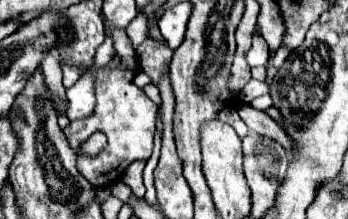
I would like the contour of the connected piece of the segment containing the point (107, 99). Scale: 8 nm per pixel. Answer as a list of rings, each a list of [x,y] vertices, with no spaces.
[[[122,29],[114,31],[114,47],[116,55],[112,61],[102,67],[96,73],[96,109],[92,117],[82,121],[72,121],[64,133],[72,145],[74,151],[78,151],[78,145],[86,141],[94,131],[104,131],[108,137],[108,145],[96,155],[96,157],[80,157],[78,155],[78,169],[80,173],[94,185],[94,187],[112,187],[118,183],[120,175],[126,171],[126,167],[138,159],[148,159],[154,149],[154,117],[156,117],[156,103],[152,103],[146,93],[132,83],[138,64],[134,49],[124,35]]]

